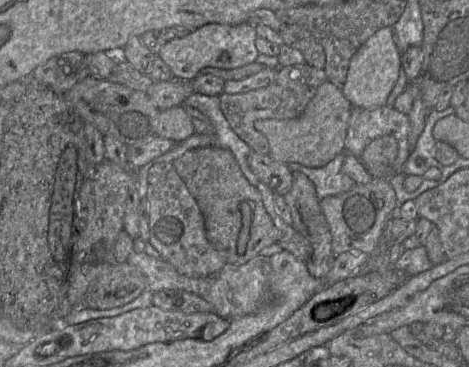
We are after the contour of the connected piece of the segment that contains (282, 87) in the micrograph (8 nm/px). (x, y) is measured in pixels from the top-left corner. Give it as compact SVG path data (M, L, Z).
M306 62L278 67L276 78L266 87L246 93L222 93L219 96L220 107L231 128L253 151L268 154L268 140L264 134L255 129L255 122L262 119L293 119L300 116L316 94L319 86L326 80L324 69L315 68Z

